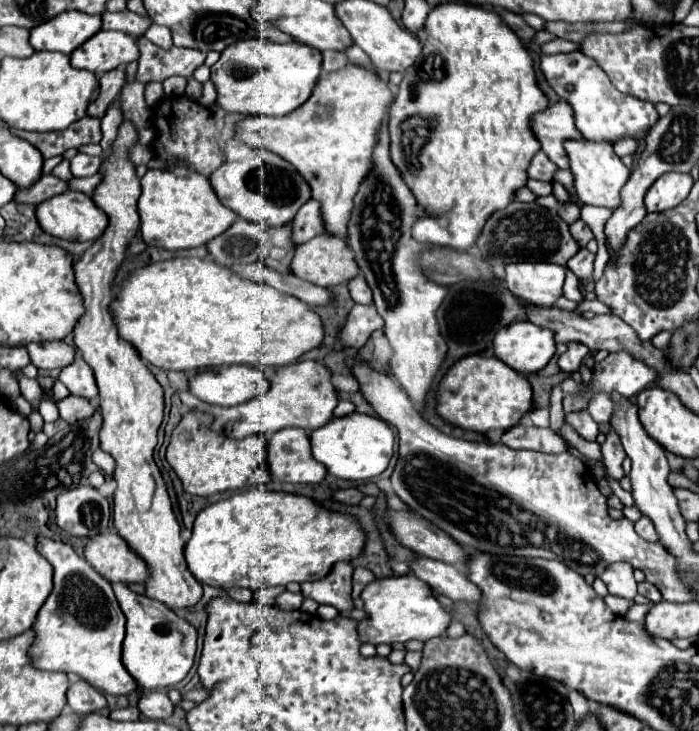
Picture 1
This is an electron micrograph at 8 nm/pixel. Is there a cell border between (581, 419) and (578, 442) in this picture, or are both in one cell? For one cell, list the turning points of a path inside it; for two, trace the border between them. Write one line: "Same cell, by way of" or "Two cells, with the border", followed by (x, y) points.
Two cells, with the border (564, 419), (585, 440), (596, 440)

